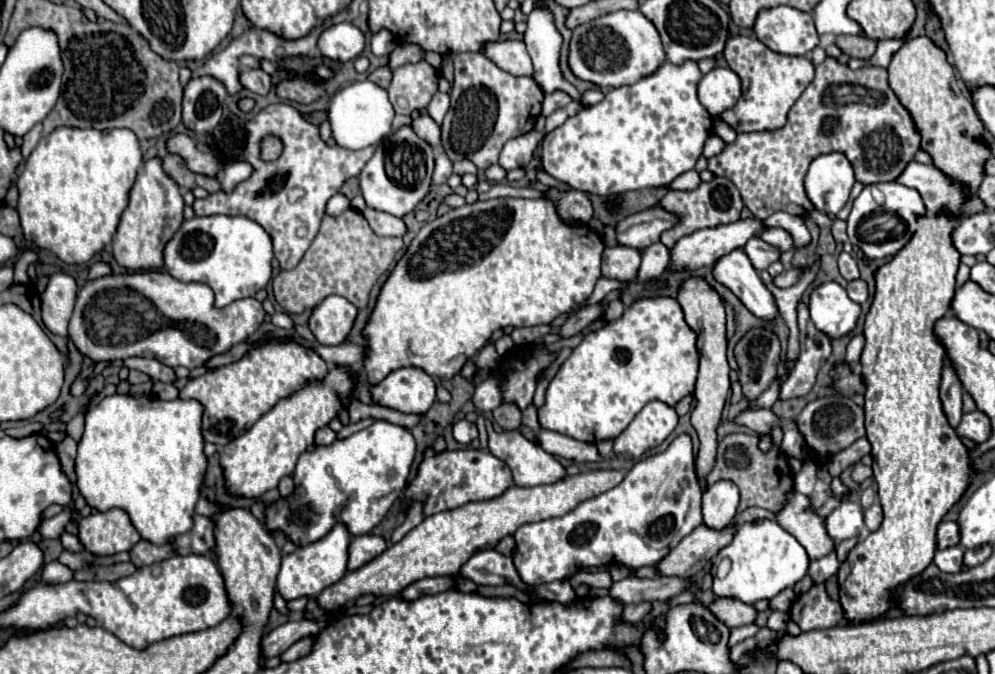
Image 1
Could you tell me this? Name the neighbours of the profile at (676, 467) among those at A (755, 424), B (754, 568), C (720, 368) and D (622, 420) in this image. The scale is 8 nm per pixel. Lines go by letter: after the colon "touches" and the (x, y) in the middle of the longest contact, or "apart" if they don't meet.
A: apart
B: apart
C: touches (695, 473)
D: apart

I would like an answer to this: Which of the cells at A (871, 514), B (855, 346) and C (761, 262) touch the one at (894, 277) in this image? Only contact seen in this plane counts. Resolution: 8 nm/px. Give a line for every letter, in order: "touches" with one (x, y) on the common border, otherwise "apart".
A: touches (882, 518)
B: touches (862, 350)
C: apart

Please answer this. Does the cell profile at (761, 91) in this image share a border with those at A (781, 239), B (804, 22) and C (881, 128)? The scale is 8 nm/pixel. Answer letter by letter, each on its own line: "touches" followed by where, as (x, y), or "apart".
A: apart
B: touches (777, 51)
C: touches (788, 110)

